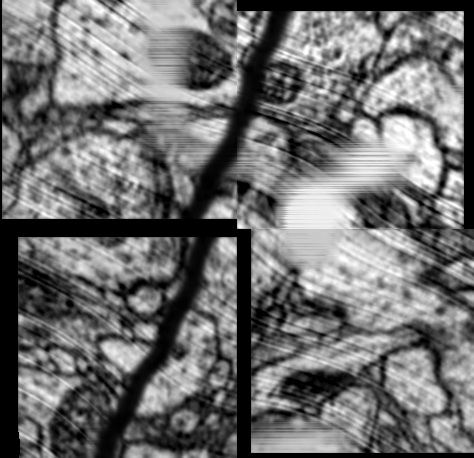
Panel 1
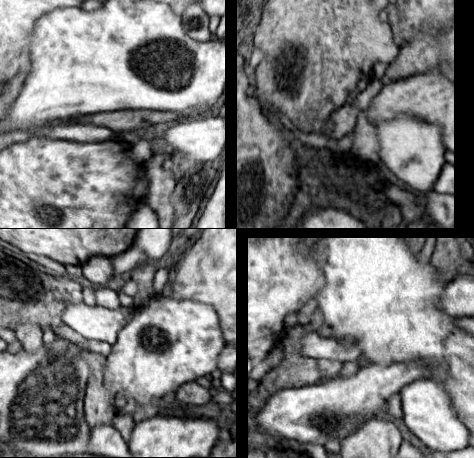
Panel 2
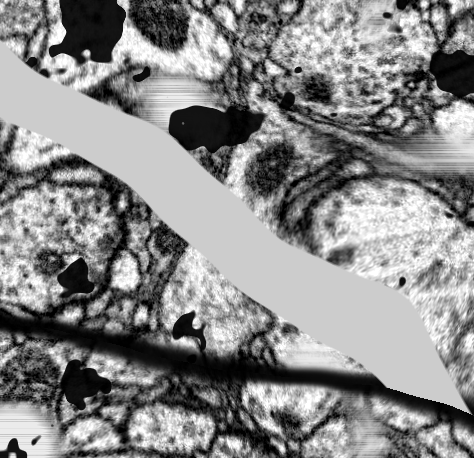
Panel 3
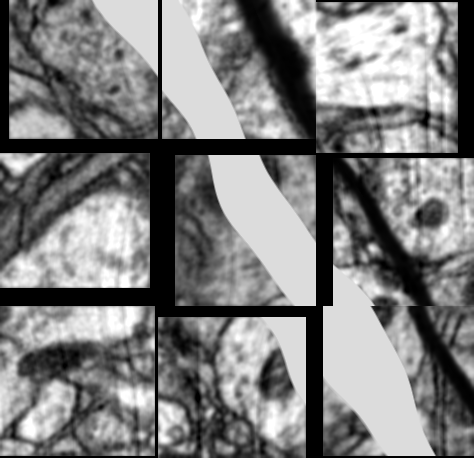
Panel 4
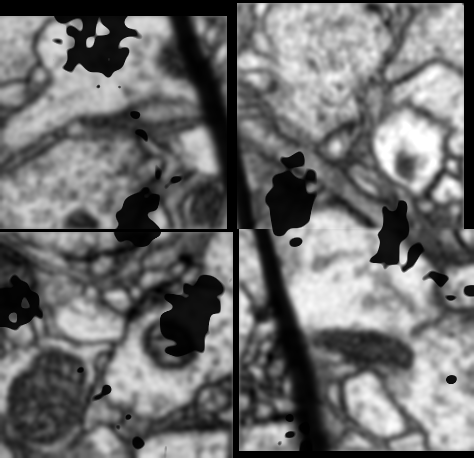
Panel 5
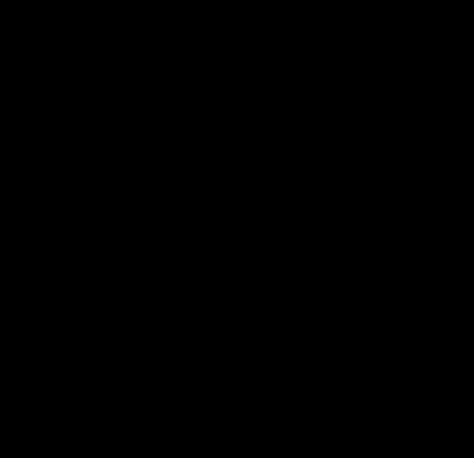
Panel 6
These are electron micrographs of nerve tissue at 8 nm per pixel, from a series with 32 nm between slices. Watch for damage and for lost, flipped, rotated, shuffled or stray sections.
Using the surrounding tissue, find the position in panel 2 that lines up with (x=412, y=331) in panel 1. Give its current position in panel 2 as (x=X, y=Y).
(x=422, y=362)

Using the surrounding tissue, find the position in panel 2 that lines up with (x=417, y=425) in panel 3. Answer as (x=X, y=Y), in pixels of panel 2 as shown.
(x=446, y=446)

